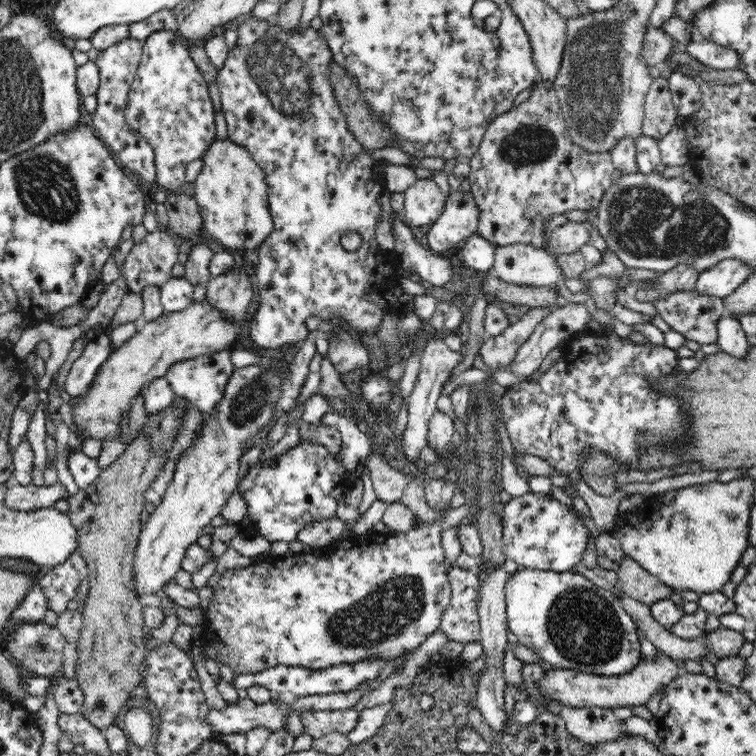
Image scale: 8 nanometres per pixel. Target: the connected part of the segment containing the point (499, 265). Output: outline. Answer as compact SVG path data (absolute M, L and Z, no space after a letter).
M530 243L495 245L491 272L504 282L529 286L552 286L564 278L554 256Z

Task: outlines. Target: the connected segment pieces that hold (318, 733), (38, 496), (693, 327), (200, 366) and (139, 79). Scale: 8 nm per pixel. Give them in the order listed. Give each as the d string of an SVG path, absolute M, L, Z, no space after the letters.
M352 709L319 711L305 710L300 715L305 732L312 738L320 738L330 732L348 734L357 723L359 712Z
M58 481L53 486L36 487L12 486L7 490L3 503L10 509L16 511L33 511L39 508L52 507L56 500L66 499L68 492L63 484Z
M676 291L660 297L652 304L656 307L657 314L670 325L672 330L685 336L687 342L694 341L700 345L717 343L717 320L724 314L724 299L720 297L702 295L696 291Z
M236 342L232 347L225 348L225 350L182 362L176 362L176 364L172 365L172 368L168 370L165 378L176 396L186 399L192 408L200 410L202 414L212 416L212 414L216 414L216 406L222 402L223 392L226 392L226 384L228 384L230 376L232 376L234 370L236 370L231 362L231 354L234 350L248 350L258 355L264 352L264 350L260 350L253 343L248 343L243 346L240 342Z
M159 30L143 43L140 64L130 84L124 119L128 127L146 138L153 147L156 182L169 192L185 184L186 166L201 158L216 140L215 110L208 93L208 82L198 70L189 48L182 45L175 31Z

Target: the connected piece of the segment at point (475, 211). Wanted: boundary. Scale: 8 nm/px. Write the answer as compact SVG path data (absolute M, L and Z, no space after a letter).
M470 192L450 193L442 214L426 234L428 248L441 253L476 234L479 216L479 206Z

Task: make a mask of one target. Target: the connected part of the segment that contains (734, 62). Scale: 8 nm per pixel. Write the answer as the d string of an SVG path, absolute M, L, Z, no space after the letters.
M692 39L690 43L682 47L695 60L718 70L730 70L737 68L739 56L735 50L724 48L712 41Z

